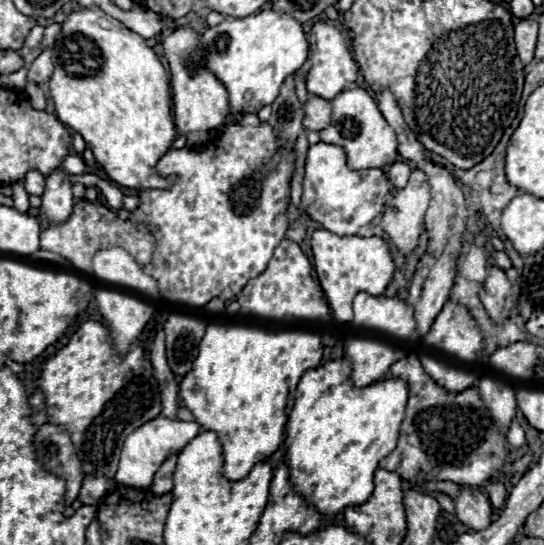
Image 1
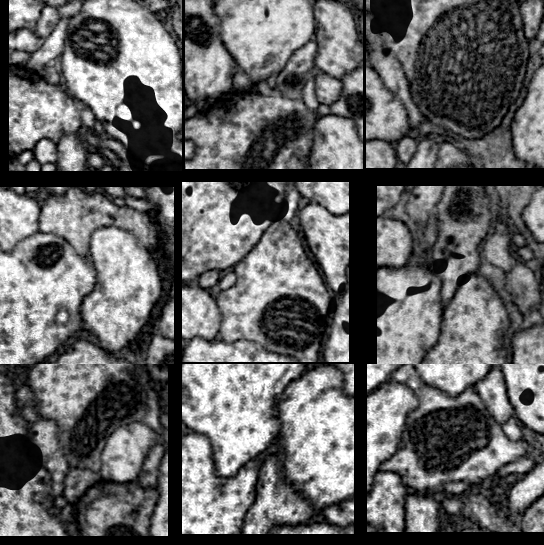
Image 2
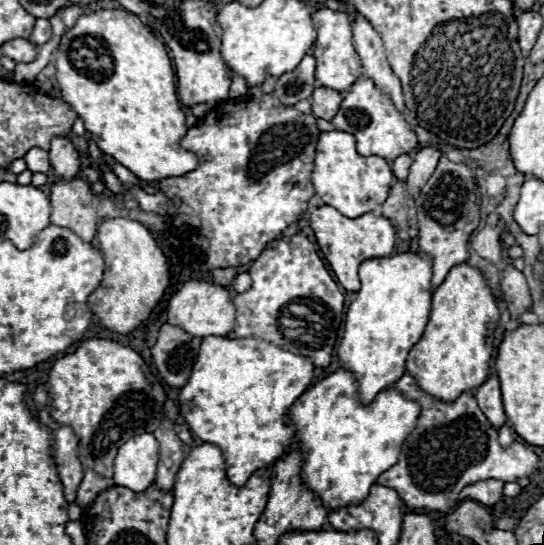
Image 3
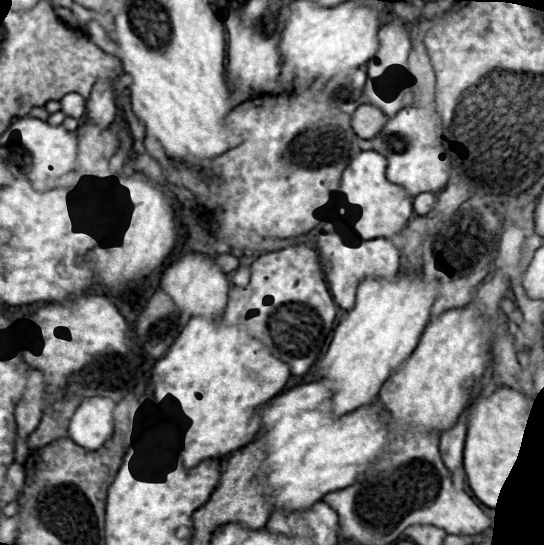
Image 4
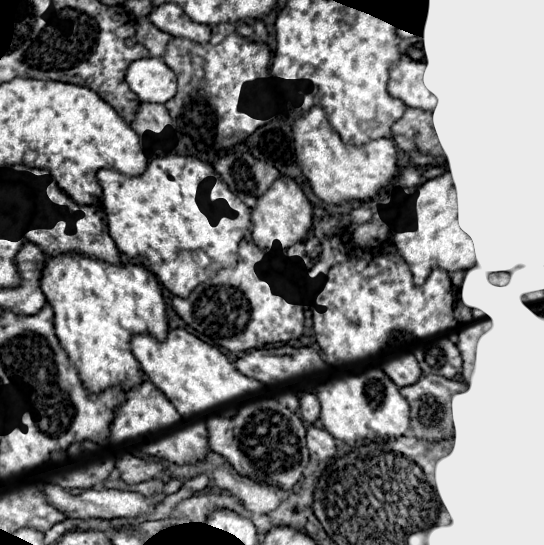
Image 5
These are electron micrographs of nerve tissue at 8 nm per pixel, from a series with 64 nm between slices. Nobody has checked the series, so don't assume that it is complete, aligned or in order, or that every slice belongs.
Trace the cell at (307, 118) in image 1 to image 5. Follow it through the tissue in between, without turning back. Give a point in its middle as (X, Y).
(401, 368)

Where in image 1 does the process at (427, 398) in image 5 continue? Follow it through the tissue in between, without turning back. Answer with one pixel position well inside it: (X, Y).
(333, 70)

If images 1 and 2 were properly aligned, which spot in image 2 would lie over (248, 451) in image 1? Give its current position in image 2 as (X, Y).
(235, 453)

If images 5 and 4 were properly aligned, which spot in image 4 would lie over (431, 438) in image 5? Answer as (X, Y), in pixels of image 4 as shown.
(432, 83)

